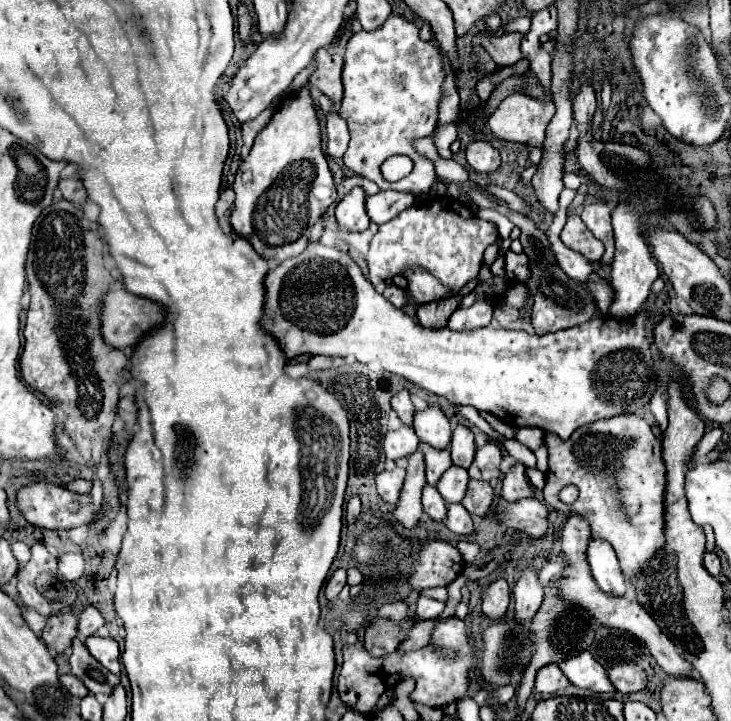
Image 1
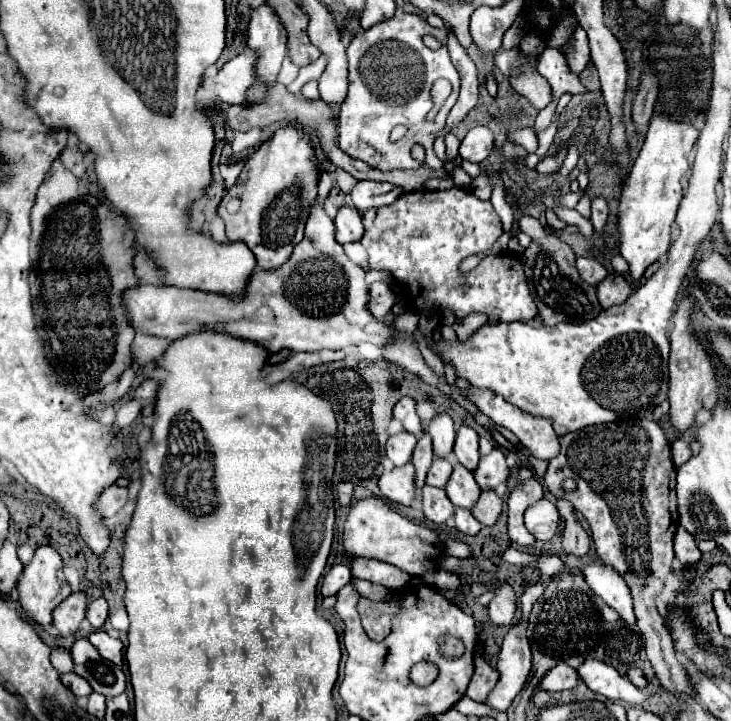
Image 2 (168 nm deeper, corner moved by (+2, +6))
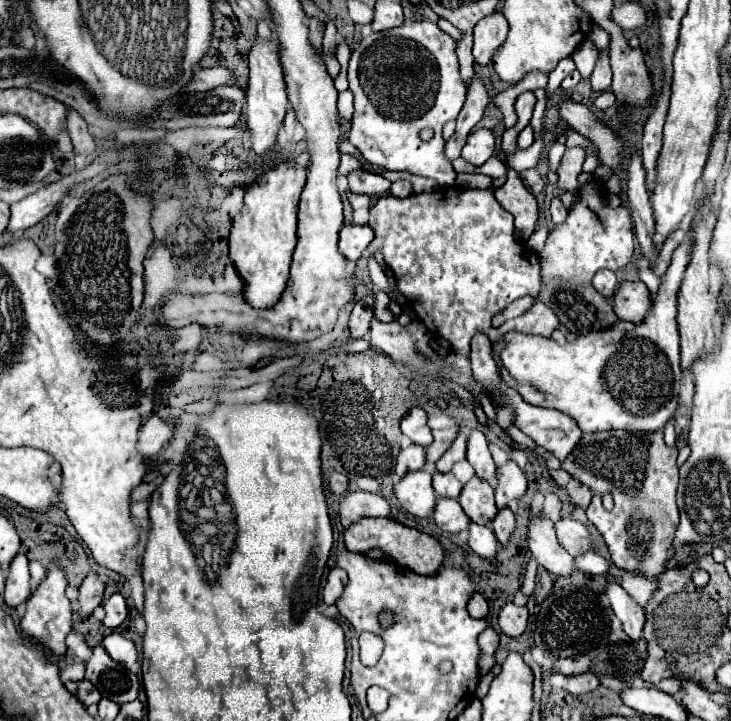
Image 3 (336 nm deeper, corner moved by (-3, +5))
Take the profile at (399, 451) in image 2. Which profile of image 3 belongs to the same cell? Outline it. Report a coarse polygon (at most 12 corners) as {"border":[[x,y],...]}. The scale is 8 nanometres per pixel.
{"border":[[420,445],[402,449],[396,475],[404,477],[426,465],[426,451]]}

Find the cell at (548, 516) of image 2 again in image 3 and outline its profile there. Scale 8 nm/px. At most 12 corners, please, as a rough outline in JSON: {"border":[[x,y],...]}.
{"border":[[580,521],[556,523],[558,541],[572,557],[592,551],[592,535]]}

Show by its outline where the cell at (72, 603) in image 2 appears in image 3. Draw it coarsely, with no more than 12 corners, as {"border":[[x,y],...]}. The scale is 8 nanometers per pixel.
{"border":[[90,573],[80,587],[84,617],[102,603],[106,581]]}

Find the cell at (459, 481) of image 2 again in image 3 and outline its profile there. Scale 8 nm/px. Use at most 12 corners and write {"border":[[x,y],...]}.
{"border":[[472,477],[458,501],[478,525],[490,527],[494,513],[492,485]]}

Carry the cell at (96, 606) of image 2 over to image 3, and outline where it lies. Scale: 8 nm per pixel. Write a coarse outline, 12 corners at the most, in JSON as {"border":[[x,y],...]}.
{"border":[[120,593],[104,603],[104,625],[110,629],[128,617],[128,605]]}

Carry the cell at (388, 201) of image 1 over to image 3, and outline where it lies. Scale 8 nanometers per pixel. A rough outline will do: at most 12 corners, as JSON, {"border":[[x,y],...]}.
{"border":[[350,171],[352,193],[376,199],[390,189],[390,181],[362,171]]}

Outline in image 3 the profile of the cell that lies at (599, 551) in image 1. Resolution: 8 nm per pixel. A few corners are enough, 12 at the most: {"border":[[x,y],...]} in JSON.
{"border":[[618,585],[604,595],[632,641],[642,637],[644,609]]}

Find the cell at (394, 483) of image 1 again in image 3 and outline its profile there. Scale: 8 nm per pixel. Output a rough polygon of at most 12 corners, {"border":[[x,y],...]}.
{"border":[[414,471],[394,485],[400,505],[414,517],[436,507],[432,473]]}

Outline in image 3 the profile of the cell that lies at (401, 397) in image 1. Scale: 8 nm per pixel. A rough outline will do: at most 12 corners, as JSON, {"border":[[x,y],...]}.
{"border":[[420,407],[402,419],[402,433],[428,447],[432,433]]}

